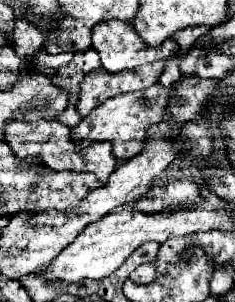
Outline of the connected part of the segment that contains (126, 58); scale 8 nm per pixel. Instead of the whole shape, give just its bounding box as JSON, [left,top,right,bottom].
[93,19,179,73]

